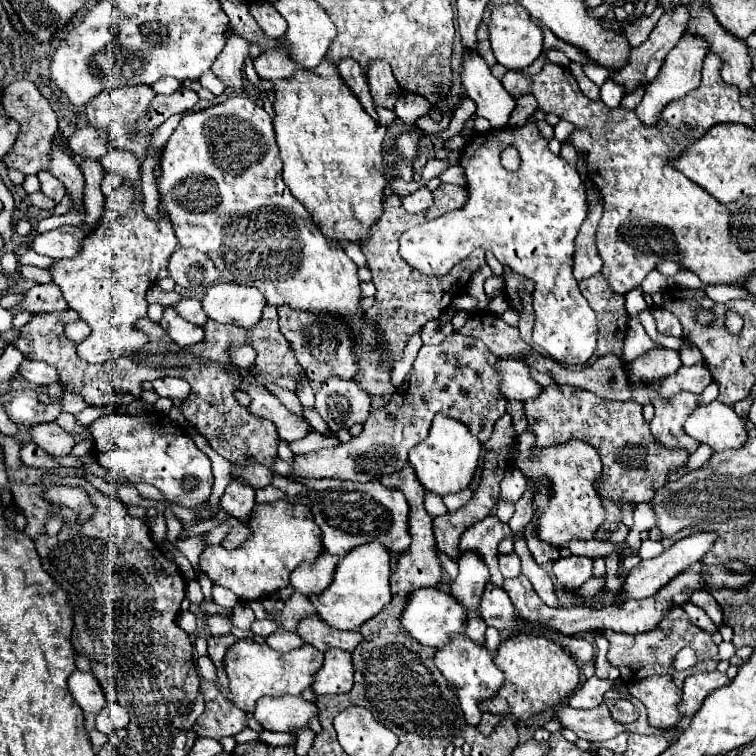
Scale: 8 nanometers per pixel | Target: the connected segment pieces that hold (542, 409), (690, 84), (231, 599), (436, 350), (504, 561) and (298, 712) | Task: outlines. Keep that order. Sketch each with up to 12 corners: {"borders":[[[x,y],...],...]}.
{"borders":[[[570,385],[524,403],[536,447],[582,439],[594,485],[642,503],[688,453],[662,447],[636,401]],[[684,35],[636,107],[648,127],[700,85],[704,39]],[[214,585],[214,603],[232,609],[238,597],[230,589]],[[452,333],[424,345],[394,399],[288,477],[400,471],[436,413],[482,443],[504,415],[498,357]],[[516,553],[498,555],[504,577],[520,575],[520,557]],[[262,697],[252,715],[268,731],[298,731],[318,707]]]}

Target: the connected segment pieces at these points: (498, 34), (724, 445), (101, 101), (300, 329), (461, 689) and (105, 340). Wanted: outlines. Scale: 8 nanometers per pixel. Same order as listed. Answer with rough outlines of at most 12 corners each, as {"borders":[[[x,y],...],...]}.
{"borders":[[[518,3],[488,7],[490,47],[508,71],[542,53],[542,29]],[[700,405],[684,431],[714,451],[746,443],[746,419],[732,407]],[[112,87],[88,105],[88,123],[118,149],[146,159],[152,135],[134,135],[156,93]],[[278,307],[280,333],[310,381],[354,379],[340,319]],[[454,635],[434,663],[478,725],[505,680],[488,649]],[[106,199],[78,257],[50,269],[92,329],[86,363],[146,343],[146,291],[178,247],[170,219]]]}

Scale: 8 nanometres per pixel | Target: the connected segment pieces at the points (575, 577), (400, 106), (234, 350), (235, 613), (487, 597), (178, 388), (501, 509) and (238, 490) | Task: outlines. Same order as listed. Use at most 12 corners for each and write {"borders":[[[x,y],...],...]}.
{"borders":[[[570,555],[554,563],[560,585],[578,589],[592,577],[592,559]],[[402,93],[396,117],[414,125],[430,111],[430,103],[416,93]],[[250,345],[230,347],[228,355],[238,367],[250,369],[256,351]],[[244,603],[232,609],[232,623],[238,629],[250,629],[254,617]],[[490,583],[480,617],[498,631],[518,623],[506,591]],[[156,379],[154,391],[160,397],[184,401],[190,385],[184,379]],[[500,501],[496,516],[508,523],[514,514],[514,504]],[[230,481],[220,507],[228,517],[248,523],[256,491]]]}

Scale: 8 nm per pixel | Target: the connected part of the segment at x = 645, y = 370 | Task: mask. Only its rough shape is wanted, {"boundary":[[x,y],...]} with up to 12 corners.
{"boundary":[[654,351],[628,363],[632,383],[654,383],[680,367],[678,351]]}

